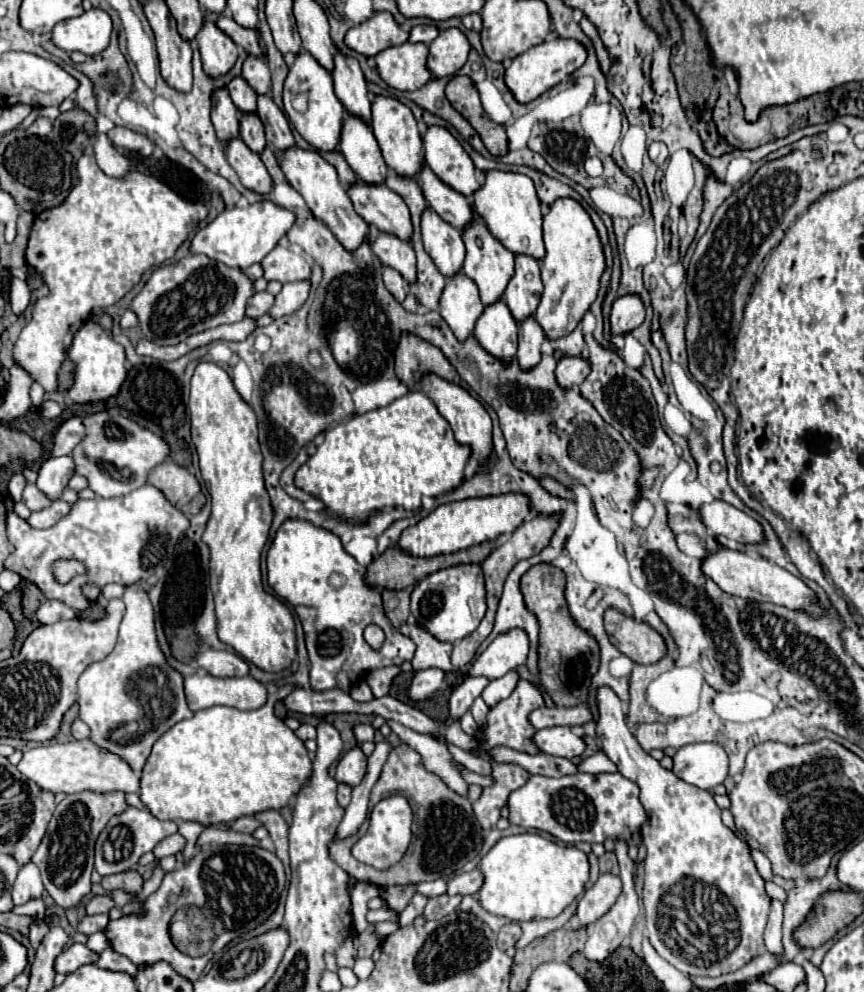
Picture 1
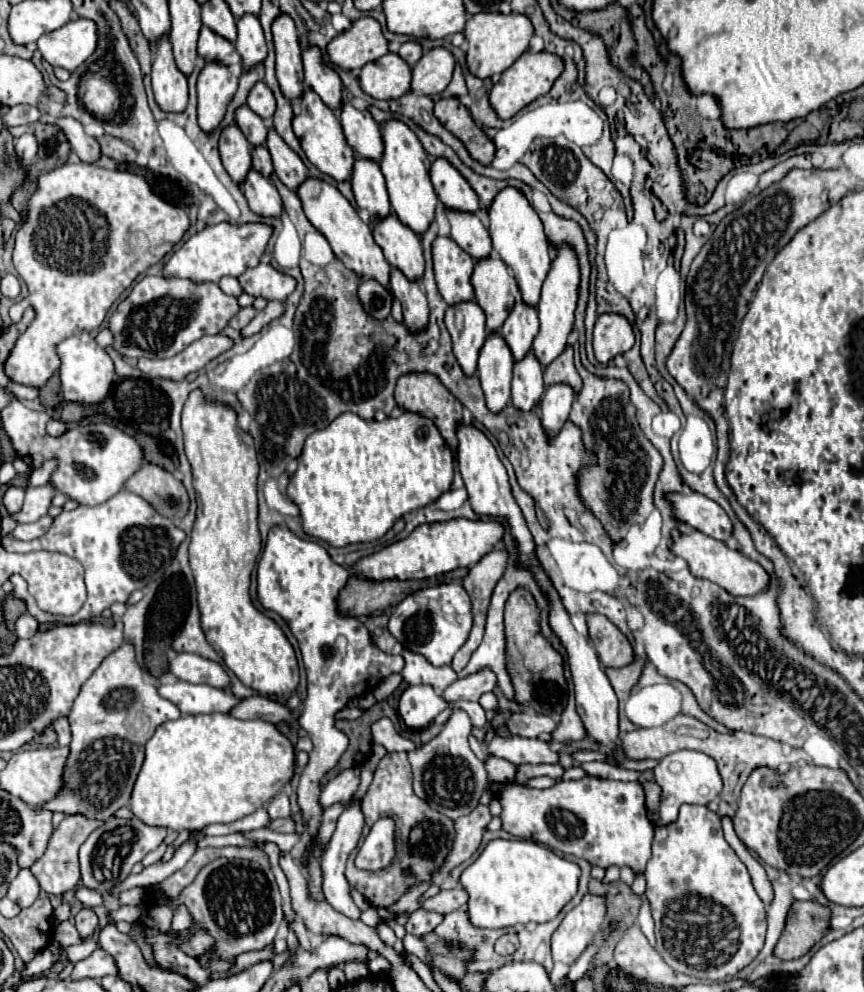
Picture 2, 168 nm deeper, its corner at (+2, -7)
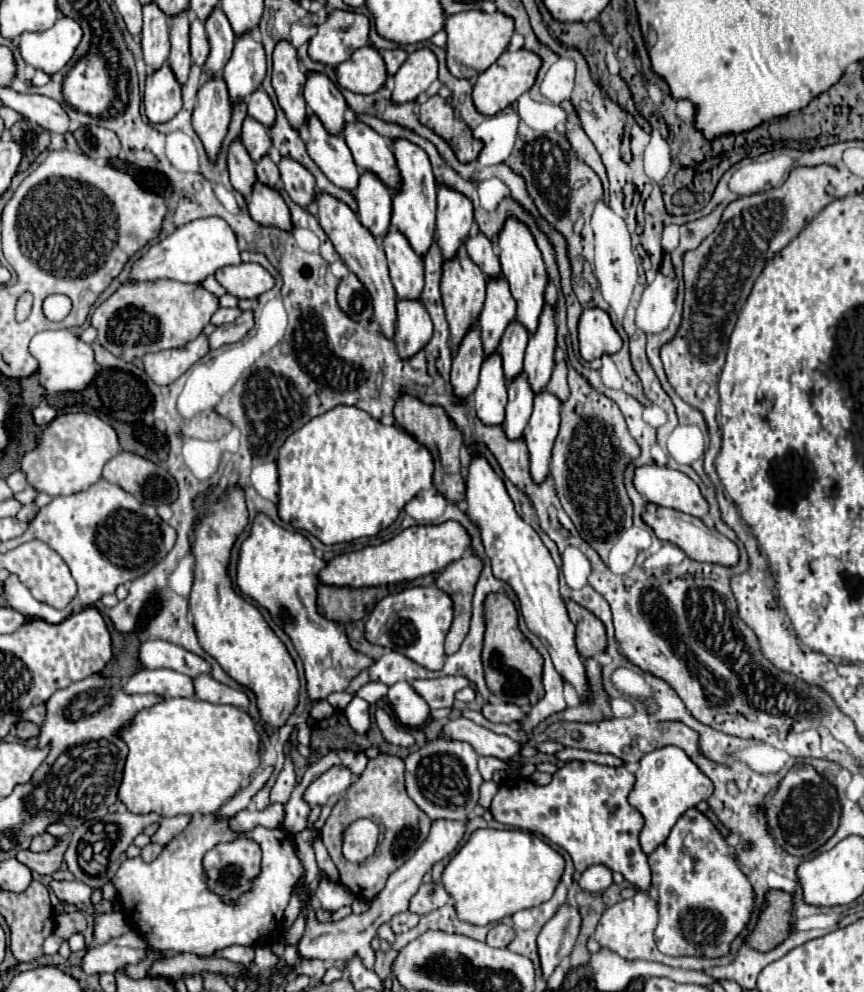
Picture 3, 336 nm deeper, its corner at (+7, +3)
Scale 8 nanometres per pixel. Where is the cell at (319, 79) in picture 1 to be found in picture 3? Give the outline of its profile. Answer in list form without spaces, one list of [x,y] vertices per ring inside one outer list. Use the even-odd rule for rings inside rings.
[[[308,114],[306,126],[310,136],[306,140],[308,156],[316,162],[316,166],[330,182],[354,192],[358,186],[360,170],[342,134],[338,134],[338,138],[334,138],[334,134],[326,134],[326,128],[322,126],[322,122],[318,122],[318,118],[314,118],[314,114]]]

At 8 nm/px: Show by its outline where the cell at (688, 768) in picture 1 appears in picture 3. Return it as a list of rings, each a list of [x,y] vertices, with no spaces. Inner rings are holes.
[[[664,746],[654,752],[648,752],[640,760],[640,768],[636,770],[636,784],[628,796],[628,802],[644,816],[644,828],[640,832],[640,846],[646,854],[654,852],[660,846],[676,820],[690,808],[696,806],[700,800],[706,800],[714,792],[714,784],[694,762],[690,756],[678,746]]]

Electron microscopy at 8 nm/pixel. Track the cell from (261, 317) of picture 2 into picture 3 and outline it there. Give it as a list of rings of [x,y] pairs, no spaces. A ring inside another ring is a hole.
[[[246,310],[234,322],[218,326],[210,334],[210,348],[220,348],[224,344],[232,344],[232,342],[242,340],[246,336],[246,332],[252,328],[252,318],[254,318],[254,312]]]

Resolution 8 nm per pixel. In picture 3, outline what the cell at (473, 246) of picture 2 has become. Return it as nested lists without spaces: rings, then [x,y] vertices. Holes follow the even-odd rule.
[[[482,232],[470,234],[470,238],[466,238],[466,242],[464,242],[464,248],[466,248],[468,256],[472,258],[472,262],[484,274],[488,274],[492,278],[500,276],[500,262],[498,262],[498,256],[494,254],[494,246],[488,236],[484,236]]]

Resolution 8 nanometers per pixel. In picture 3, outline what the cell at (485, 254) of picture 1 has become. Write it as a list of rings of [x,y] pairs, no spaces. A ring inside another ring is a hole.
[[[504,276],[486,278],[486,302],[480,314],[480,330],[484,352],[492,354],[498,348],[498,342],[510,320],[516,316],[516,302],[510,294],[508,282]]]

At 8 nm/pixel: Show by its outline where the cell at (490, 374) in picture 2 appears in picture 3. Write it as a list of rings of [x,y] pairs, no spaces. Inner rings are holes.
[[[498,352],[484,358],[480,380],[474,390],[476,414],[484,424],[502,424],[506,408],[506,378],[502,378],[502,358]]]

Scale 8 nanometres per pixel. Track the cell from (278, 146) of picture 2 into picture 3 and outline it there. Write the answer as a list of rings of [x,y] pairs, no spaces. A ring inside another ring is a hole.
[[[282,156],[278,162],[278,170],[280,170],[280,178],[284,184],[284,190],[290,194],[290,198],[308,208],[316,196],[314,190],[314,176],[308,172],[308,168],[304,168],[300,162],[296,162],[294,158]]]

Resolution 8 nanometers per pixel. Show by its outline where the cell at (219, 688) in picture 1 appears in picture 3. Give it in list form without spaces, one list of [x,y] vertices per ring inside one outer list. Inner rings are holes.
[[[138,670],[132,674],[124,690],[128,694],[160,694],[164,698],[194,698],[194,680],[174,670]]]

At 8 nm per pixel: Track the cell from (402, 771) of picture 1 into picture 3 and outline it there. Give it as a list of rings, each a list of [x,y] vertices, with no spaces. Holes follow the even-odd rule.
[[[382,752],[368,762],[360,778],[336,802],[332,814],[328,816],[324,828],[320,830],[320,838],[328,848],[332,862],[340,870],[342,884],[348,886],[358,898],[372,900],[384,888],[388,876],[396,868],[400,868],[408,858],[414,856],[418,846],[428,838],[430,826],[432,826],[430,818],[426,818],[426,814],[422,814],[422,810],[418,810],[418,806],[414,806],[414,800],[410,800],[410,796],[406,794],[404,760]],[[358,818],[369,818],[376,822],[380,827],[380,836],[374,856],[370,856],[362,864],[352,864],[342,856],[342,834],[346,826],[350,826],[350,822]]]

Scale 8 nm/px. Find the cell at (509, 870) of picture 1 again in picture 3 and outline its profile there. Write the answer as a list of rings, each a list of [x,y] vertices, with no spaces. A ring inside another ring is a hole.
[[[476,830],[476,832],[470,836],[470,840],[456,852],[456,856],[454,856],[454,858],[448,862],[448,866],[444,868],[444,872],[442,872],[442,884],[444,884],[446,892],[454,898],[454,902],[456,902],[456,912],[458,912],[458,918],[460,918],[460,920],[470,922],[470,924],[476,924],[476,926],[503,923],[514,930],[514,938],[516,938],[516,934],[520,934],[520,930],[526,933],[530,928],[534,927],[536,921],[531,909],[534,908],[534,906],[540,906],[542,902],[546,902],[546,900],[552,898],[552,894],[554,894],[554,890],[556,890],[556,886],[558,886],[558,882],[560,882],[560,878],[562,878],[564,864],[566,864],[566,862],[564,862],[564,858],[562,858],[562,854],[558,854],[558,852],[556,852],[554,848],[550,848],[546,842],[542,842],[540,838],[536,838],[532,832],[524,832],[524,830]]]

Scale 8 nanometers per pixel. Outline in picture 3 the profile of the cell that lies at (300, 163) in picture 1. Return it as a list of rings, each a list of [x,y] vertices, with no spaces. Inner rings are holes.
[[[318,192],[316,198],[314,198],[314,206],[318,208],[316,218],[318,218],[322,230],[328,234],[330,242],[334,244],[336,252],[340,254],[342,262],[368,288],[368,292],[370,292],[370,296],[374,300],[374,316],[372,316],[372,320],[376,320],[380,324],[380,330],[382,330],[384,336],[392,338],[394,330],[396,330],[396,326],[394,326],[396,324],[396,294],[394,294],[394,286],[392,286],[390,276],[388,276],[388,266],[386,266],[386,256],[384,256],[382,246],[378,246],[378,240],[370,234],[370,230],[366,230],[362,226],[356,212],[348,204],[338,202],[338,198],[334,198],[332,194]]]

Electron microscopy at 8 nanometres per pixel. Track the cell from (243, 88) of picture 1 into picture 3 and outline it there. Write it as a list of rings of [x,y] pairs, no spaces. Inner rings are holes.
[[[246,116],[244,118],[244,124],[242,124],[242,134],[240,134],[250,158],[256,162],[260,160],[264,154],[268,154],[268,148],[270,148],[270,134],[268,134],[268,128],[262,126],[260,122],[254,122],[254,118]]]

